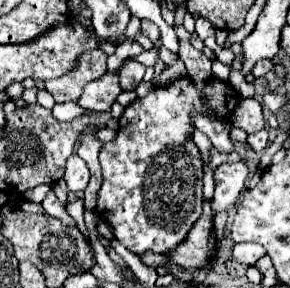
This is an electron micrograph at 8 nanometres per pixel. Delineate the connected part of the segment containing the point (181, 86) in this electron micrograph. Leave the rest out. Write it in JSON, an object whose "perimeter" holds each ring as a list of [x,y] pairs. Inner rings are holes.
{"perimeter":[[[190,76],[176,78],[166,86],[156,86],[148,96],[136,98],[130,106],[126,106],[124,114],[118,120],[118,136],[112,142],[104,142],[100,148],[100,166],[102,166],[102,188],[98,190],[98,206],[96,212],[100,218],[108,220],[112,226],[118,220],[118,236],[130,252],[156,252],[168,254],[192,228],[192,224],[202,214],[202,160],[200,150],[192,140],[192,132],[196,126],[192,124],[194,114],[206,114],[212,118],[230,118],[236,106],[240,104],[240,94],[218,78],[208,78],[204,82],[204,90],[196,88],[196,80]]]}

